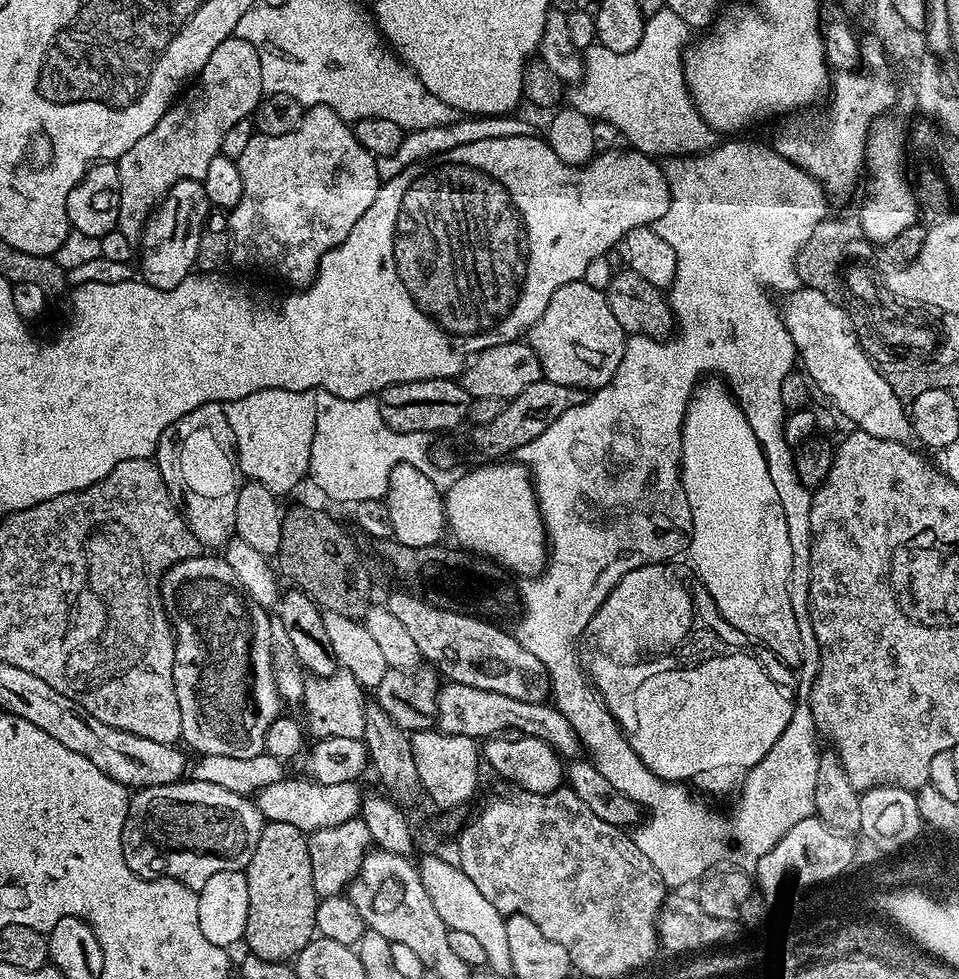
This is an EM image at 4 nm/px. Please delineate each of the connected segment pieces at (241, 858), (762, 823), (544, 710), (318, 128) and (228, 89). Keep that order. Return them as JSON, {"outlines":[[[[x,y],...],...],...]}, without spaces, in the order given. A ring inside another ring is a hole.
{"outlines":[[[[185,778],[174,784],[150,786],[149,788],[141,788],[131,793],[126,822],[122,830],[122,854],[126,858],[126,866],[130,866],[130,870],[134,870],[134,874],[138,874],[144,880],[159,880],[161,878],[179,880],[187,888],[199,890],[206,880],[213,877],[218,871],[247,869],[250,858],[254,854],[254,846],[258,846],[260,841],[260,835],[265,823],[263,814],[257,810],[255,803],[249,797],[234,794],[234,790],[222,790],[222,786],[214,786],[214,782],[202,782],[195,778]]],[[[805,643],[802,648],[802,663],[798,668],[800,681],[796,684],[796,692],[794,688],[795,700],[790,722],[786,722],[782,738],[778,738],[778,742],[770,746],[766,758],[747,769],[742,785],[744,797],[741,798],[732,820],[699,804],[684,789],[687,787],[662,780],[651,770],[608,772],[612,786],[629,796],[641,809],[648,808],[648,817],[644,824],[635,825],[636,832],[631,833],[631,838],[638,850],[642,850],[642,854],[646,854],[646,858],[654,862],[654,870],[658,870],[669,889],[683,889],[683,884],[695,885],[704,872],[715,869],[721,862],[732,866],[755,865],[756,860],[764,852],[771,850],[789,830],[798,826],[798,822],[816,815],[814,786],[818,786],[818,762],[822,748],[821,745],[816,745],[818,733],[808,700],[812,696],[819,668],[820,649],[815,643]]],[[[448,682],[439,689],[434,720],[440,723],[437,724],[439,731],[455,736],[491,738],[505,732],[545,740],[564,758],[576,758],[582,752],[581,740],[574,726],[548,702],[524,702],[517,698],[508,698],[505,694],[492,693],[490,690]]],[[[319,104],[305,111],[302,122],[290,134],[278,134],[277,136],[267,136],[261,132],[256,132],[246,145],[246,150],[242,150],[240,159],[240,173],[242,174],[242,198],[238,206],[234,206],[228,212],[228,228],[232,231],[232,246],[234,249],[234,260],[240,264],[249,264],[252,268],[257,268],[260,272],[269,272],[272,276],[277,276],[280,280],[292,284],[288,286],[307,286],[316,279],[316,273],[320,271],[320,259],[330,250],[338,248],[344,239],[354,230],[354,226],[370,206],[374,206],[374,198],[378,198],[378,190],[382,183],[380,171],[376,169],[377,157],[372,156],[358,142],[353,125],[344,120],[332,108],[327,108]]],[[[235,36],[224,39],[210,54],[209,61],[206,62],[203,70],[197,73],[191,87],[169,107],[168,112],[158,122],[158,126],[154,126],[154,130],[150,130],[146,138],[134,142],[134,146],[130,146],[130,150],[126,150],[126,154],[122,154],[120,159],[115,161],[120,187],[118,222],[116,223],[118,231],[133,242],[139,241],[144,234],[144,228],[148,225],[148,219],[152,217],[152,213],[156,211],[165,194],[174,186],[174,182],[179,180],[203,182],[210,162],[214,162],[214,158],[221,155],[222,138],[226,138],[227,132],[235,124],[249,119],[255,113],[264,95],[261,63],[254,46],[245,39],[238,39]]]]}

